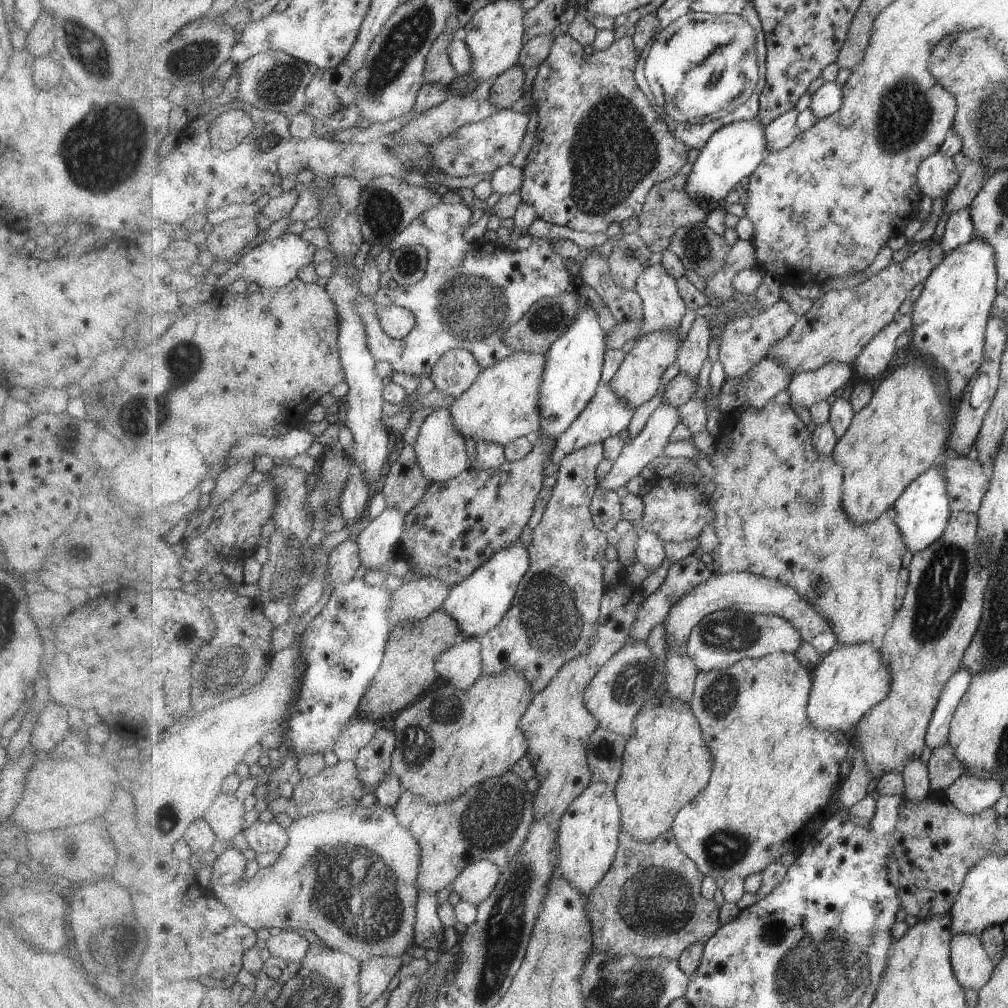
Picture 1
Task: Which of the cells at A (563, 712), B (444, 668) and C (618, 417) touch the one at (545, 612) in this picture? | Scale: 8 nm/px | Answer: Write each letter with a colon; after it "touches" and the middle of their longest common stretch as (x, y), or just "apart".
A: touches (584, 651)
B: touches (481, 656)
C: touches (578, 449)

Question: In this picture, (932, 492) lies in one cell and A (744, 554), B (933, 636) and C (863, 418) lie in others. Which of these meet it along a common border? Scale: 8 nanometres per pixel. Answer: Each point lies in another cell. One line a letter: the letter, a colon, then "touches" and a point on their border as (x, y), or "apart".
A: touches (899, 529)
B: touches (939, 538)
C: touches (910, 484)

